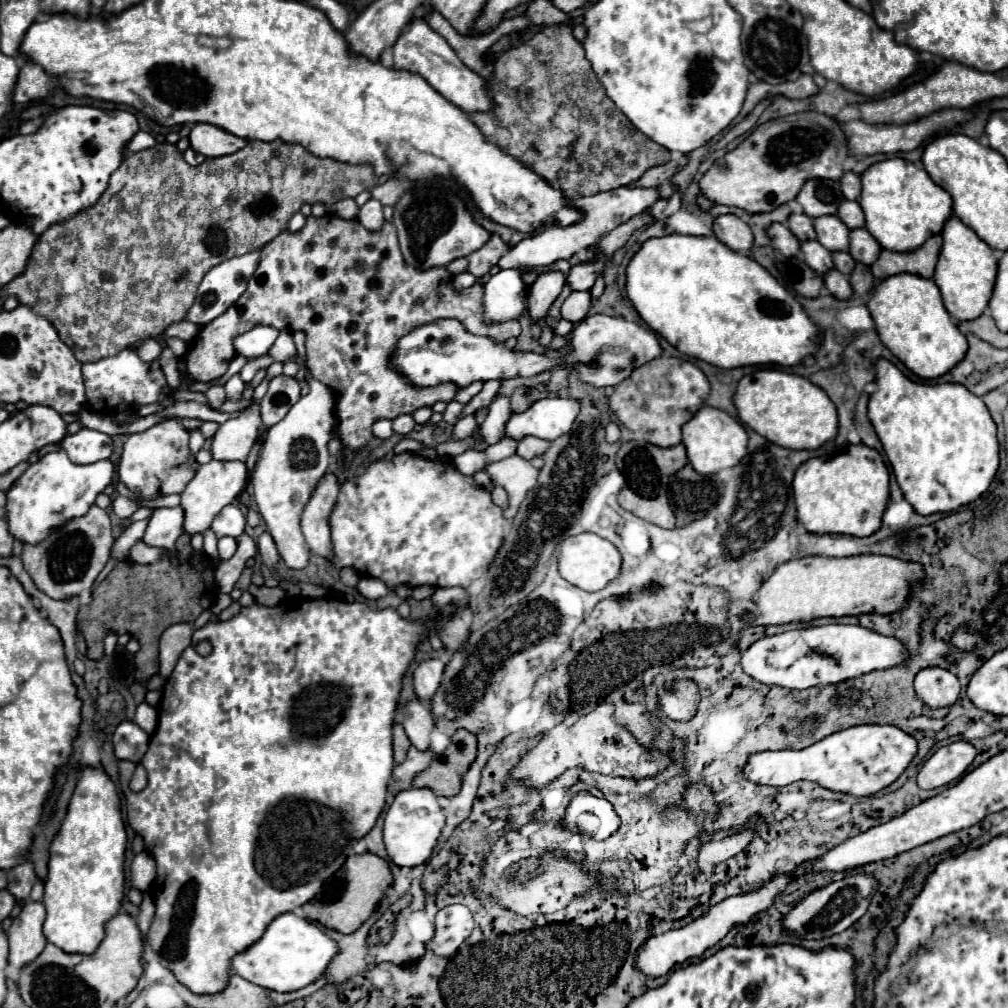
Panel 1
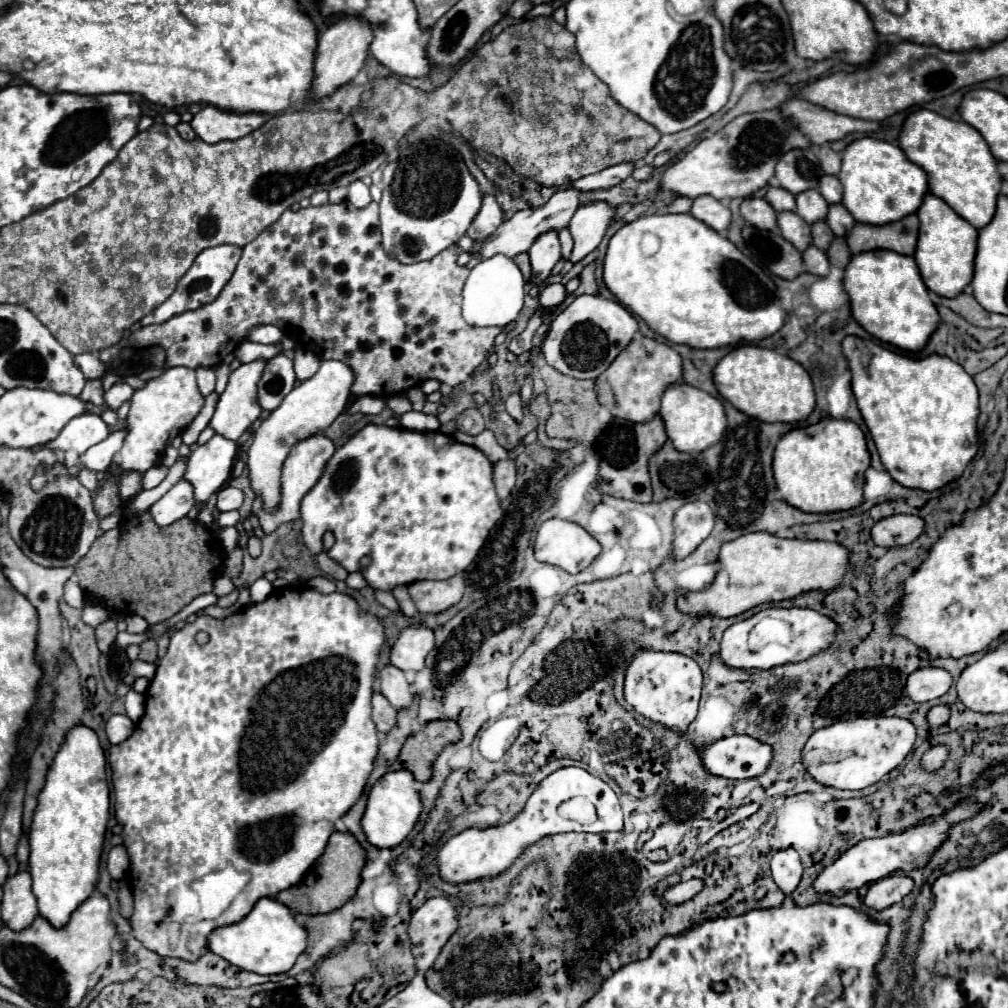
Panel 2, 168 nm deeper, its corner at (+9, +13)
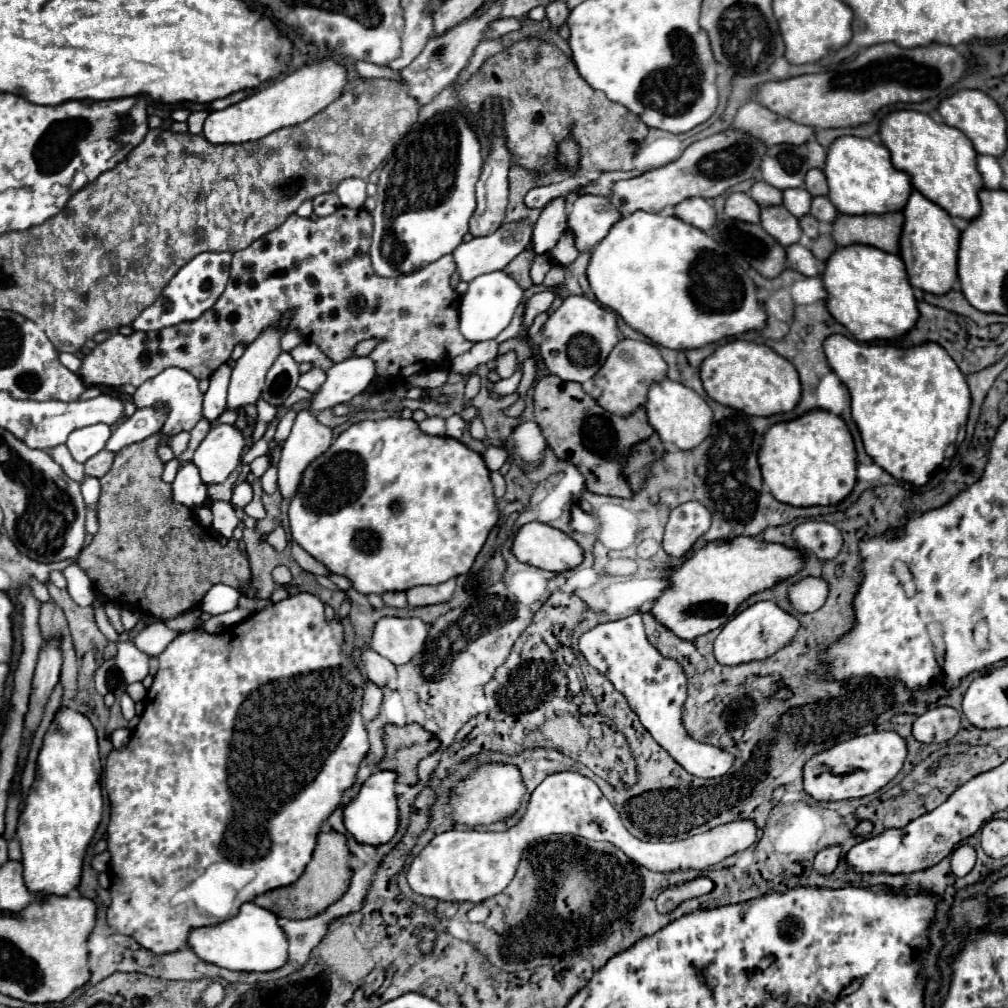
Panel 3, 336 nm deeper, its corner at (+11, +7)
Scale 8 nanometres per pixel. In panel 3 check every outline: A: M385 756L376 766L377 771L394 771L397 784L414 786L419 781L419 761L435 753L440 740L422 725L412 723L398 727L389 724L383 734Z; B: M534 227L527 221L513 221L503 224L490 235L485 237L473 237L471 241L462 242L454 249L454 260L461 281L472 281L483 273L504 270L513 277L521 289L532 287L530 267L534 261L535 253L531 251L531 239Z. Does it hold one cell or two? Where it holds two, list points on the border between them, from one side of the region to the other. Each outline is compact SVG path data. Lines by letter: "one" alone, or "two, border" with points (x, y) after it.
A: one
B: two, border (529, 248), (522, 250), (502, 269)

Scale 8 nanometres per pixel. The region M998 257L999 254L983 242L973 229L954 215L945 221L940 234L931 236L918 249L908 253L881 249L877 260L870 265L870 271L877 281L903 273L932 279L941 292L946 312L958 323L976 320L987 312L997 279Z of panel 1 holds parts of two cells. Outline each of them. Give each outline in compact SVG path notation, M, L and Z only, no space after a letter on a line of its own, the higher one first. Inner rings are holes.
M955 215L945 221L940 236L942 247L932 278L933 283L937 284L941 292L946 312L949 312L956 323L976 320L989 307L997 279L999 254Z
M935 234L925 241L925 244L920 245L918 249L910 250L908 253L890 252L889 249L881 249L877 260L870 265L870 271L877 281L903 273L932 279L941 247L942 237L940 234Z

